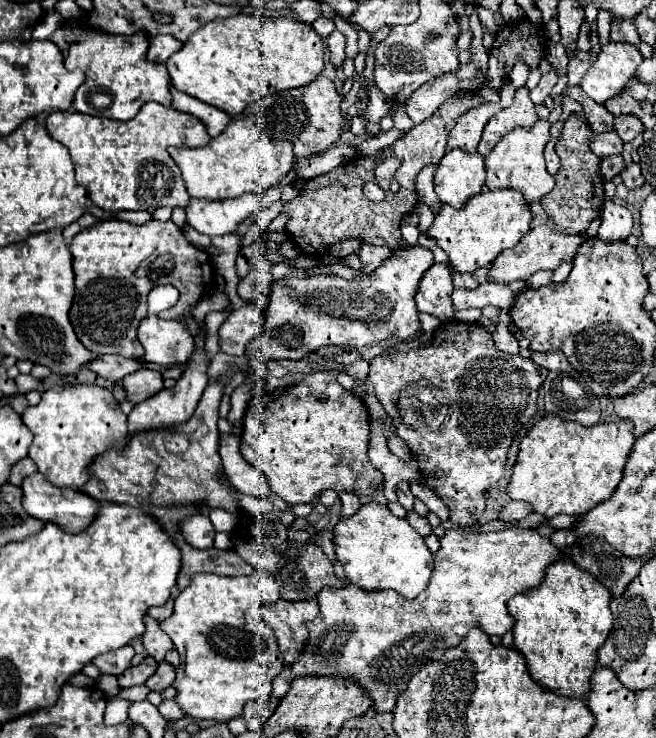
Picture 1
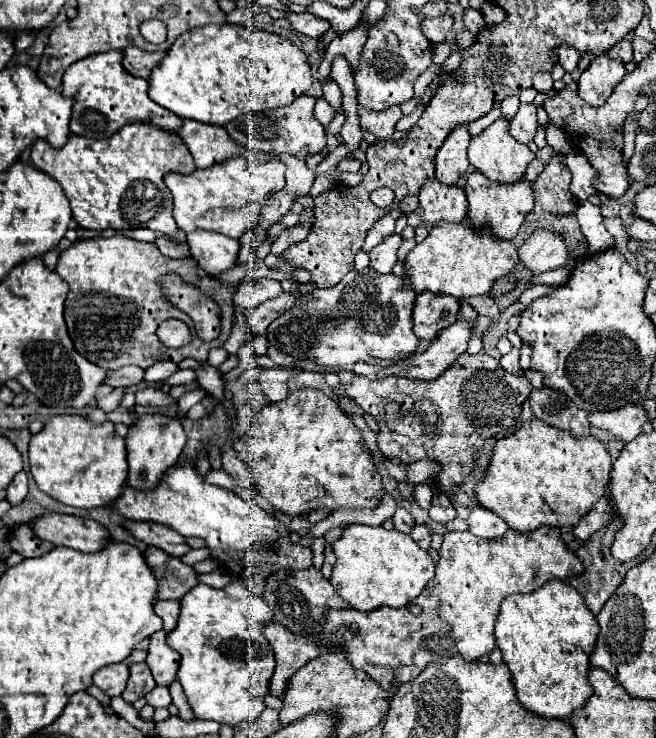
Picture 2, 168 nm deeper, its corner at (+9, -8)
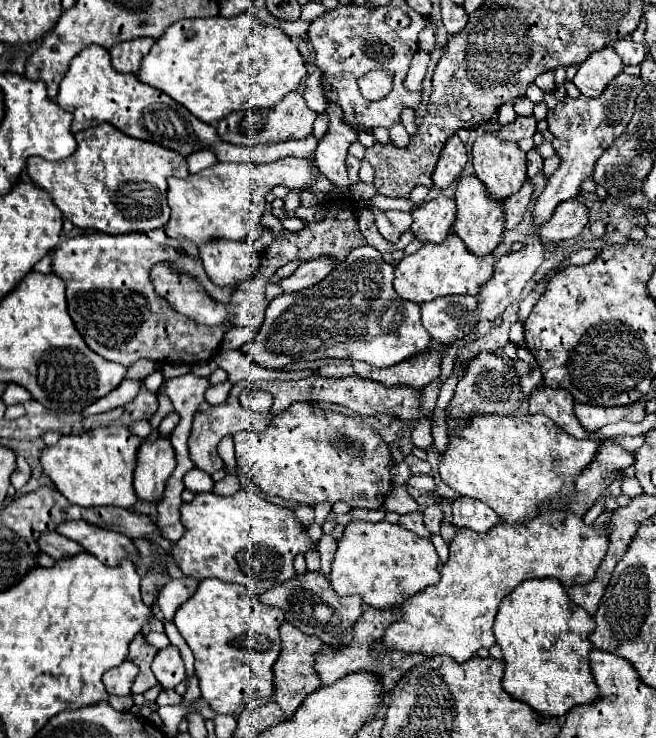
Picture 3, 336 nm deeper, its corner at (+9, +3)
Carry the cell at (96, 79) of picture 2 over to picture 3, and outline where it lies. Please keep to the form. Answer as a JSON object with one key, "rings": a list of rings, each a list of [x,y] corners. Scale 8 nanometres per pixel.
{"rings":[[[89,46],[71,60],[71,68],[59,84],[59,94],[55,102],[63,110],[73,114],[73,124],[71,124],[73,134],[97,126],[101,122],[109,122],[131,138],[173,148],[181,156],[189,156],[199,150],[211,150],[217,154],[219,162],[273,162],[285,156],[311,158],[319,144],[313,136],[307,136],[299,142],[283,142],[283,144],[269,144],[255,148],[231,146],[219,140],[213,126],[195,118],[185,106],[169,98],[165,92],[143,84],[135,74],[119,74],[117,70],[113,70],[109,52],[99,46]]]}

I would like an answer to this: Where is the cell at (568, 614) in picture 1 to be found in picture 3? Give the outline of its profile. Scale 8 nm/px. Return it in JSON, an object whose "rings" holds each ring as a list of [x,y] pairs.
{"rings":[[[543,578],[543,580],[525,580],[511,592],[499,606],[499,612],[495,616],[493,632],[495,632],[495,644],[503,652],[505,662],[505,676],[503,676],[503,690],[511,694],[511,698],[521,700],[529,704],[539,720],[547,718],[561,718],[571,708],[581,704],[591,704],[599,698],[599,688],[595,684],[595,678],[591,674],[589,666],[589,650],[591,640],[589,634],[595,630],[595,620],[583,612],[583,608],[575,606],[565,588],[557,580]]]}

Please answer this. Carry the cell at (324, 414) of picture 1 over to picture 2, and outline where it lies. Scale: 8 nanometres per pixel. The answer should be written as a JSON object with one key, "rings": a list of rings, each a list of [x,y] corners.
{"rings":[[[299,389],[289,393],[287,399],[265,405],[249,423],[245,435],[235,443],[235,451],[241,461],[247,463],[253,473],[257,493],[267,499],[277,511],[287,515],[303,515],[309,509],[375,509],[383,497],[381,477],[375,471],[373,461],[363,449],[363,435],[353,425],[351,417],[339,409],[335,399],[319,389]]]}

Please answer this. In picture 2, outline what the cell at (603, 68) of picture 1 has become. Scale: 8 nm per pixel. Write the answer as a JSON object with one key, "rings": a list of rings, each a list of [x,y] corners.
{"rings":[[[597,55],[591,59],[589,69],[581,73],[577,81],[577,95],[587,105],[603,105],[623,77],[625,77],[625,65],[621,63],[621,59],[611,59],[609,55]]]}

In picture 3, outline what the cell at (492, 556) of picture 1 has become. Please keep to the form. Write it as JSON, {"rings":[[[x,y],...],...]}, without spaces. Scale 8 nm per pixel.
{"rings":[[[571,512],[539,514],[531,524],[499,522],[485,534],[461,528],[451,540],[449,562],[441,566],[441,580],[397,606],[401,618],[385,630],[383,640],[375,642],[373,648],[423,652],[427,656],[447,654],[465,662],[479,648],[495,644],[491,626],[499,602],[523,580],[555,578],[565,588],[589,584],[607,552],[607,532],[611,532],[609,522],[605,528],[587,526]]]}

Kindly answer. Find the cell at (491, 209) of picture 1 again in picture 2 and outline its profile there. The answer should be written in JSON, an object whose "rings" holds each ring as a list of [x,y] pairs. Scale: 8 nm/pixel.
{"rings":[[[467,221],[457,225],[439,223],[439,227],[433,227],[425,241],[415,245],[415,249],[407,255],[405,275],[409,275],[409,279],[405,283],[411,285],[417,293],[429,289],[433,293],[441,291],[457,299],[485,295],[495,285],[495,279],[515,269],[517,261],[517,247],[511,241],[495,239],[495,235],[491,235],[491,227],[479,233]]]}

